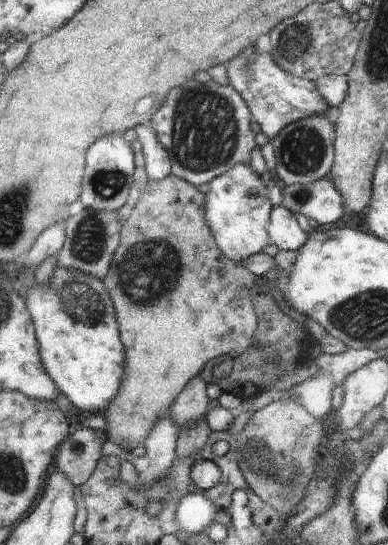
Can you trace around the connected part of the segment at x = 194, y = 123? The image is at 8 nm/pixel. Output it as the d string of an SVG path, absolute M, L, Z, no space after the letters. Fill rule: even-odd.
M212 79L206 83L187 80L182 86L178 85L171 90L170 96L167 96L162 108L154 113L151 120L159 141L171 158L173 173L196 186L211 183L235 166L249 163L252 152L258 146L250 126L254 121L251 107L231 83L222 85Z

